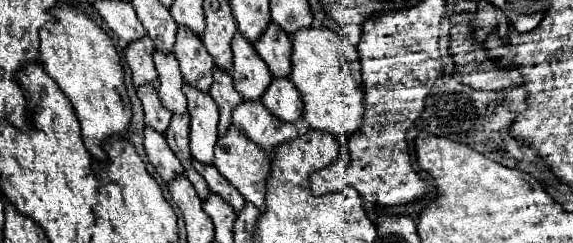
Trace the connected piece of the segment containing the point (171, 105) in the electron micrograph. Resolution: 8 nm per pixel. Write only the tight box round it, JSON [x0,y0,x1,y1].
[155,51,187,115]

